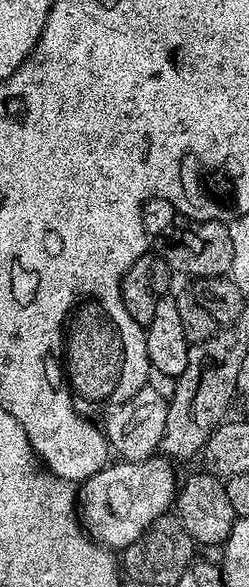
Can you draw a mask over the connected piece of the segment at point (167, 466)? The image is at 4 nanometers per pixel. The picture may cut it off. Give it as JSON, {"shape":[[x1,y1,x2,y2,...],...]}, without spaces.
{"shape":[[157,454,149,460,109,463,78,488,78,515,85,532,110,550,123,550,173,507,178,491,177,465]]}

